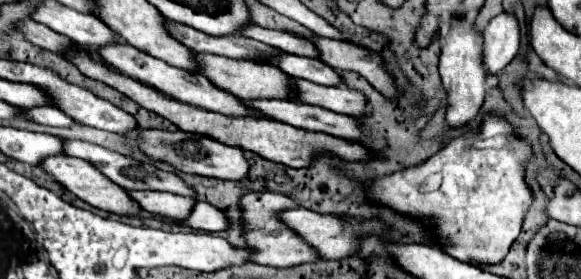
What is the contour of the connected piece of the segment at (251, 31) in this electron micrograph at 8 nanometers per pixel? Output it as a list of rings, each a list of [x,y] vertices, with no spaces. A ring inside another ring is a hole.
[[[246,24],[240,30],[240,34],[248,36],[248,38],[254,38],[262,44],[268,44],[272,48],[284,50],[284,52],[318,58],[318,50],[316,50],[316,46],[312,46],[312,42],[308,42],[306,38],[298,38],[294,34],[282,32],[282,30],[268,30],[268,28],[262,28],[262,26],[256,26],[256,24]]]

